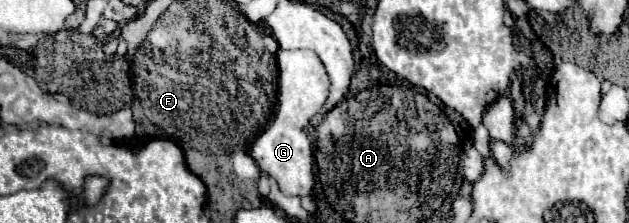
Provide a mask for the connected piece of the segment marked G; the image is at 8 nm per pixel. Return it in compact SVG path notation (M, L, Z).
M278 50L278 112L274 122L254 142L250 154L262 172L276 178L280 190L286 196L306 196L314 186L312 172L312 142L308 138L310 118L320 112L328 98L330 80L322 60L312 50Z

